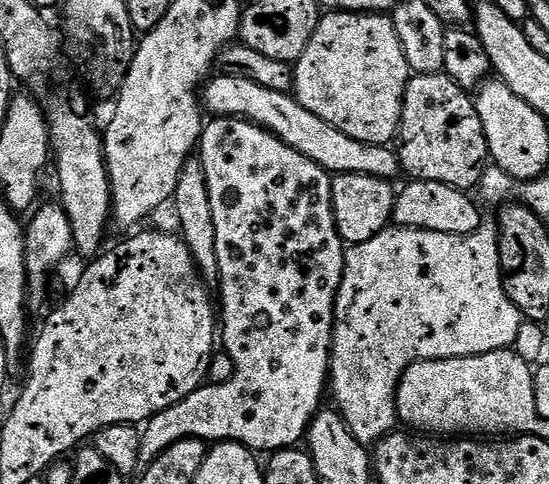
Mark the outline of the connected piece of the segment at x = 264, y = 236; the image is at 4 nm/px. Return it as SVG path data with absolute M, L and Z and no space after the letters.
M212 117L204 125L203 137L197 147L197 154L203 159L205 184L209 184L209 204L213 207L213 224L217 228L217 268L219 269L217 298L221 303L221 346L225 353L233 356L235 374L231 378L211 384L215 386L200 385L199 389L189 396L185 396L179 402L174 402L169 408L165 408L147 419L139 435L139 464L143 468L151 466L153 460L157 460L157 456L164 454L182 438L192 436L201 436L203 441L208 444L241 442L252 452L260 452L259 450L274 452L298 447L304 441L311 419L321 409L319 401L323 398L323 390L325 394L329 386L331 335L335 332L335 297L341 284L345 253L345 243L335 230L335 213L331 207L332 175L317 164L313 164L313 160L309 160L309 156L301 156L301 152L286 146L277 136L263 130L254 122L246 122L243 118Z

